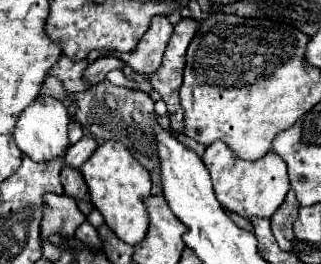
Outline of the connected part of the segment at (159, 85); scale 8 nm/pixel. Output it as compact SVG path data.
M182 19L178 25L174 25L174 33L168 41L160 69L148 75L150 85L160 93L162 101L166 103L170 115L170 127L176 133L184 133L184 117L182 117L184 111L180 107L178 89L183 81L184 55L196 29L198 23L194 19Z

